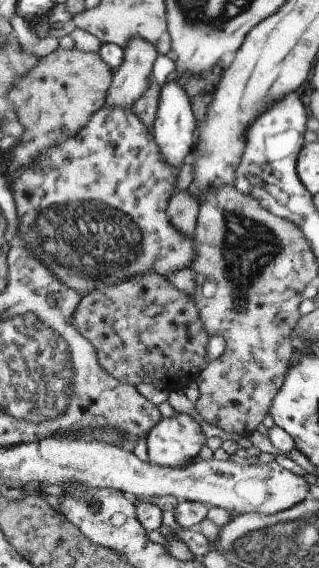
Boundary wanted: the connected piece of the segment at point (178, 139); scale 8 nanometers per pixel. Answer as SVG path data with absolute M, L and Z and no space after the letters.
M166 77L164 84L159 88L157 110L153 122L153 134L156 146L160 150L160 156L162 156L162 160L168 166L178 168L190 155L190 146L195 142L195 128L193 110L184 92L184 87L175 77Z

